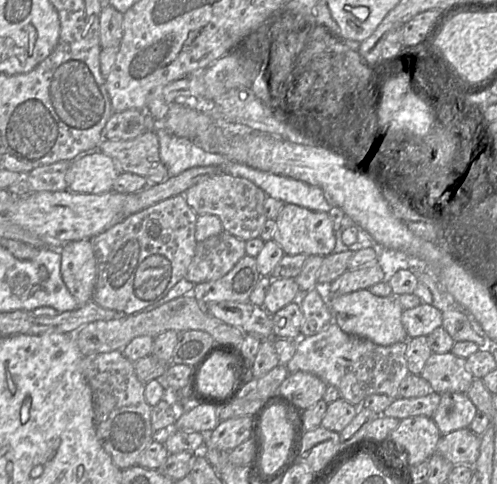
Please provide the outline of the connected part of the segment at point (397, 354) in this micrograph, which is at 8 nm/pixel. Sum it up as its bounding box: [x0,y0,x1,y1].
[286,321,410,405]

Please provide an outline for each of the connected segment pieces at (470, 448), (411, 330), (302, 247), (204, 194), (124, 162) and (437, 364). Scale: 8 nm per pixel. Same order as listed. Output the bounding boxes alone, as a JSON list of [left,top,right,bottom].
[[436,428,481,467],[401,303,442,338],[273,204,336,256],[184,172,267,241],[97,131,169,185],[420,353,474,393]]

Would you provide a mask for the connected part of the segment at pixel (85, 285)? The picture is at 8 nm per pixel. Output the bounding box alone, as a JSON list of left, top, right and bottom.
[59,239,97,306]

